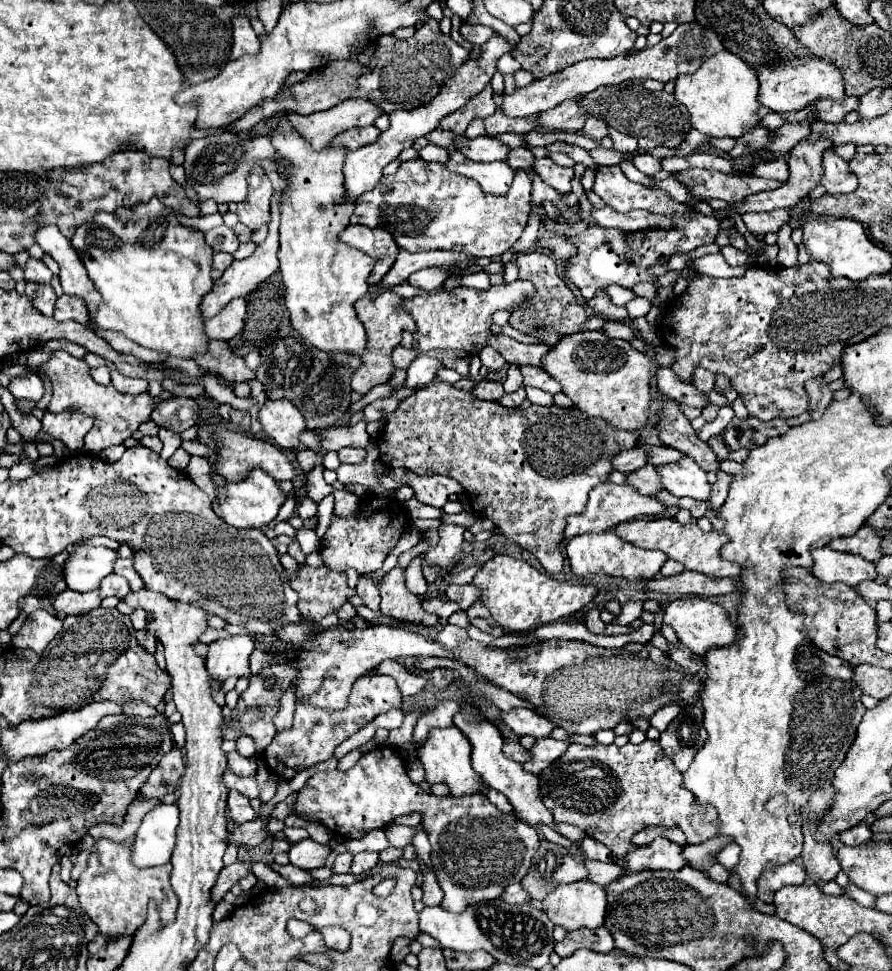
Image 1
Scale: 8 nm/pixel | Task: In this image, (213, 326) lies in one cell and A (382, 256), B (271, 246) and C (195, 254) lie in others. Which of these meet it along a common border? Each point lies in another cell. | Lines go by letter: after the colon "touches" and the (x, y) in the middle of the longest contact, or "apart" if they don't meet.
A: apart
B: touches (224, 306)
C: touches (204, 329)

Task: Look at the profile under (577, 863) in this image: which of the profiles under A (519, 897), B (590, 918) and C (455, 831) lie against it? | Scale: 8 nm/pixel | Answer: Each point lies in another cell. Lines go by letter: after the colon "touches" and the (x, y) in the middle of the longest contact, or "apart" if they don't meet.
A: touches (525, 890)
B: touches (563, 885)
C: touches (531, 861)

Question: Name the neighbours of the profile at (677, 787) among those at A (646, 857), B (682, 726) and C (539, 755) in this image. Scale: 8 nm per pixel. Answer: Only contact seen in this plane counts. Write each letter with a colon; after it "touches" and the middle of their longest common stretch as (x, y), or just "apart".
A: touches (628, 851)
B: touches (669, 757)
C: touches (554, 760)

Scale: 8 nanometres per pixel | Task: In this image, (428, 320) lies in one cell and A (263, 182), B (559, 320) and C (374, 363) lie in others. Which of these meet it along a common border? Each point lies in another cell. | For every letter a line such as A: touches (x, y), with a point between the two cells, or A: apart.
A: apart
B: touches (531, 297)
C: touches (410, 315)

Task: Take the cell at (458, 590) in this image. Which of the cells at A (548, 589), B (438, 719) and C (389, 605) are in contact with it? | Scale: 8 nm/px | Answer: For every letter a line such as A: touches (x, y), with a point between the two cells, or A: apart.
A: touches (478, 587)
B: apart
C: apart

